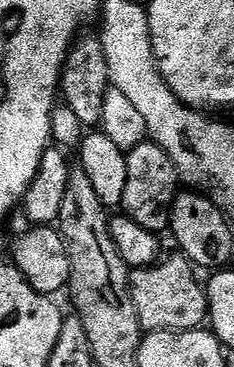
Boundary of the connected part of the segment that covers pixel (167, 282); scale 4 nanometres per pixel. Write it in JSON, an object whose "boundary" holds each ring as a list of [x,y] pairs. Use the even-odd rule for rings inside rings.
{"boundary":[[[173,252],[169,258],[161,257],[155,264],[133,269],[129,273],[130,300],[134,300],[134,312],[138,312],[141,331],[198,330],[209,321],[208,292],[202,282],[196,279],[196,274],[198,274],[197,267],[192,265],[186,255],[179,252]]]}

